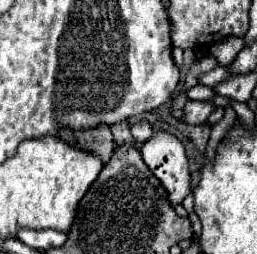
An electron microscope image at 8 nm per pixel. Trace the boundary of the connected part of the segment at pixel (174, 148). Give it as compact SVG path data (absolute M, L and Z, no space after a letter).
M158 130L152 134L150 140L142 144L140 152L152 174L168 190L172 206L182 202L184 196L190 192L190 170L180 138L166 130Z

